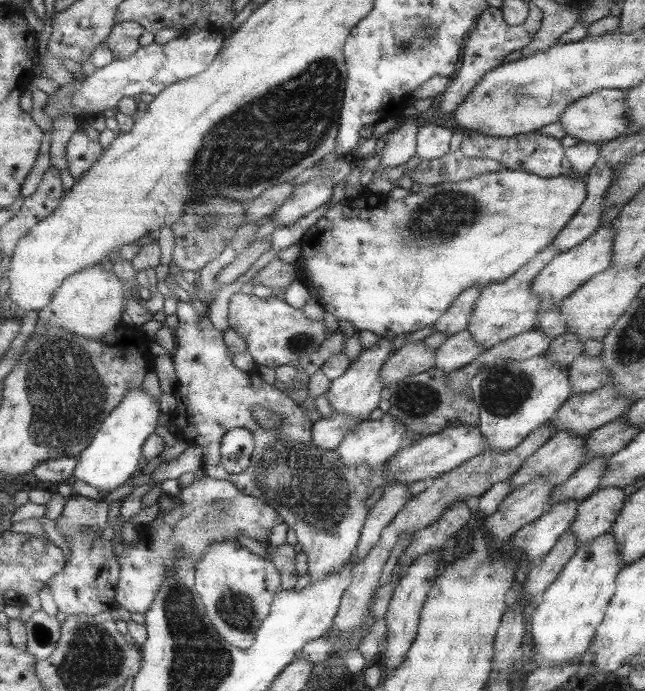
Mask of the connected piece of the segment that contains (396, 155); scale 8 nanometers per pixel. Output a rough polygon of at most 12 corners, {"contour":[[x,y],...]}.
{"contour":[[409,119],[379,145],[377,170],[407,163],[416,152],[419,126]]}

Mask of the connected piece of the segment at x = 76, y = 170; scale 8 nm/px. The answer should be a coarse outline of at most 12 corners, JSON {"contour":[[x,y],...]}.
{"contour":[[82,131],[66,147],[68,172],[79,180],[105,147]]}

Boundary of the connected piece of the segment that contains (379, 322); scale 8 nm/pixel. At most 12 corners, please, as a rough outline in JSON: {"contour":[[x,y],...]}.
{"contour":[[502,169],[328,201],[298,279],[356,331],[432,327],[587,200]]}

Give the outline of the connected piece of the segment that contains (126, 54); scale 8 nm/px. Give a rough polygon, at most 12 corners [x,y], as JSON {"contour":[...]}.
{"contour":[[136,21],[116,23],[105,41],[114,60],[129,58],[144,27]]}

